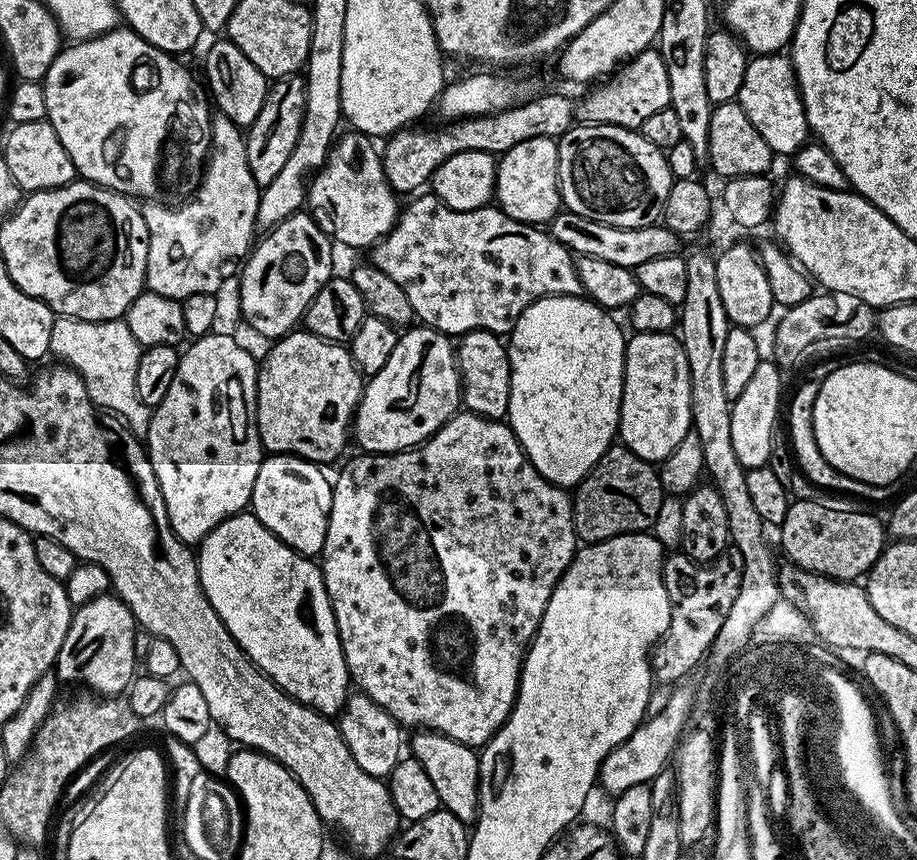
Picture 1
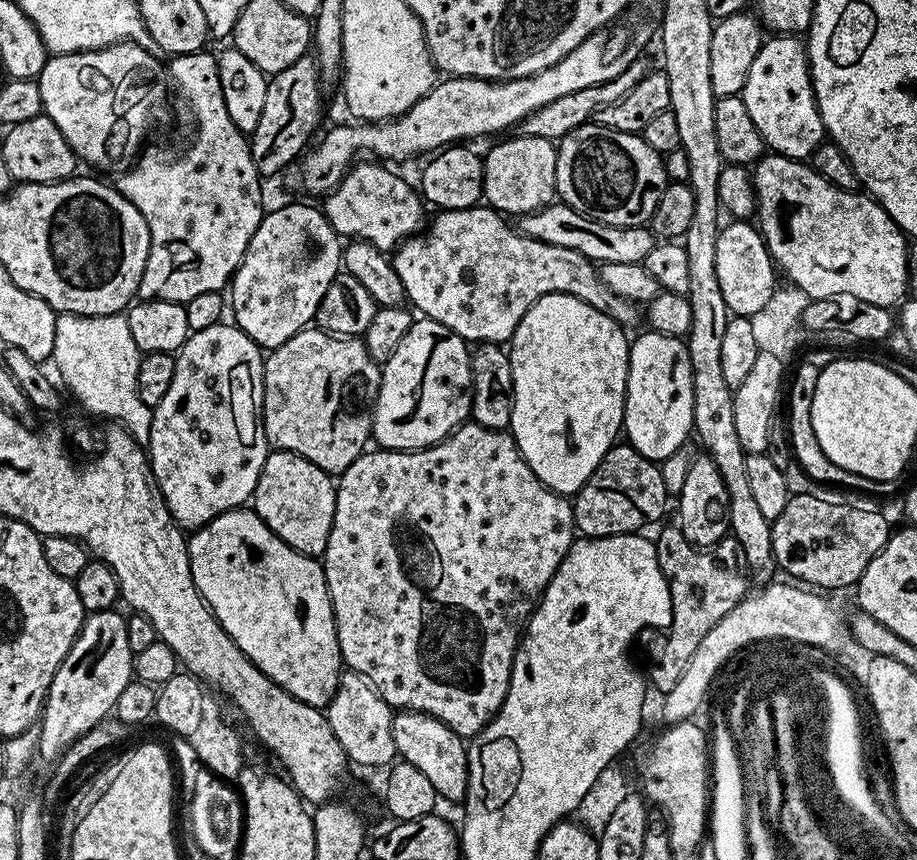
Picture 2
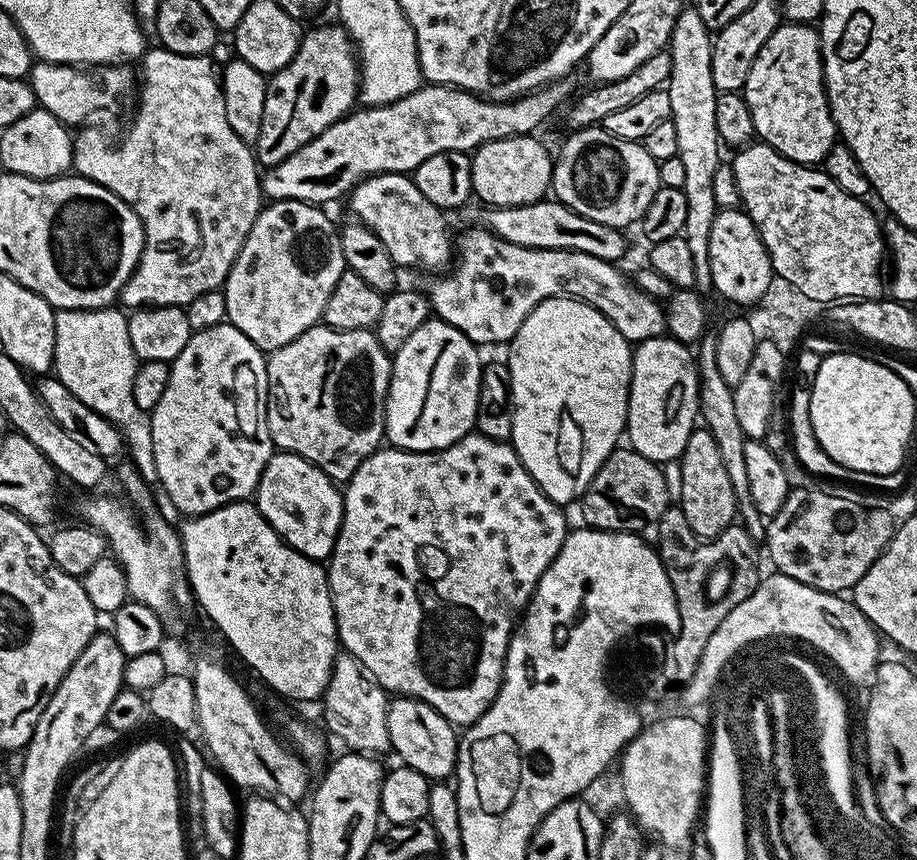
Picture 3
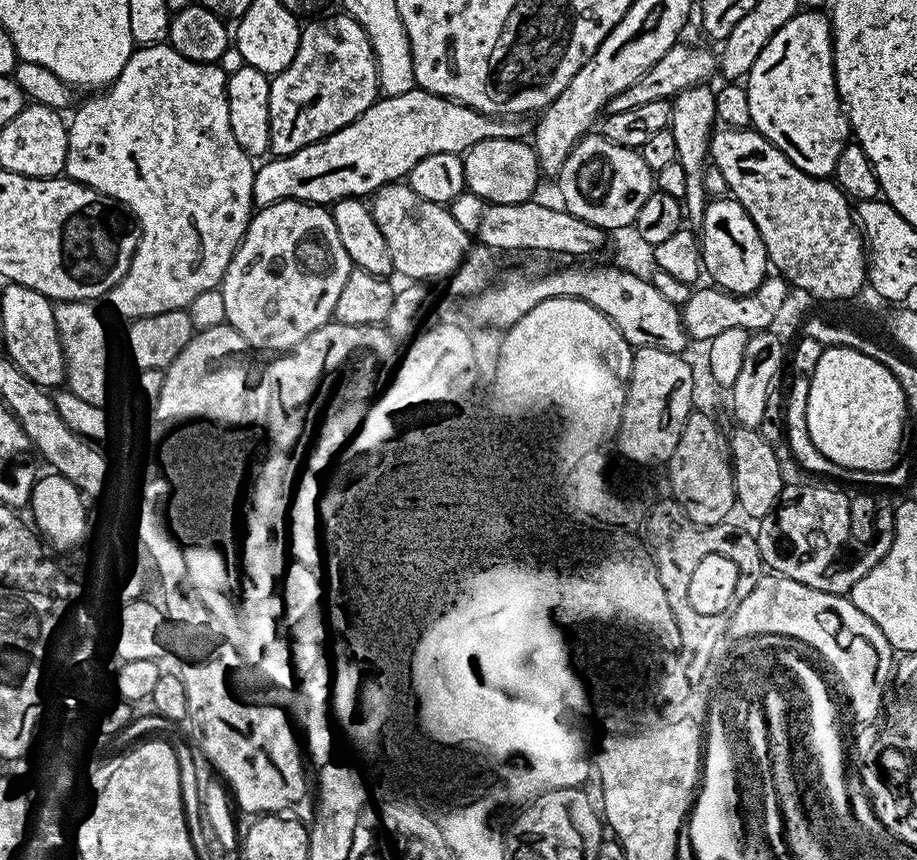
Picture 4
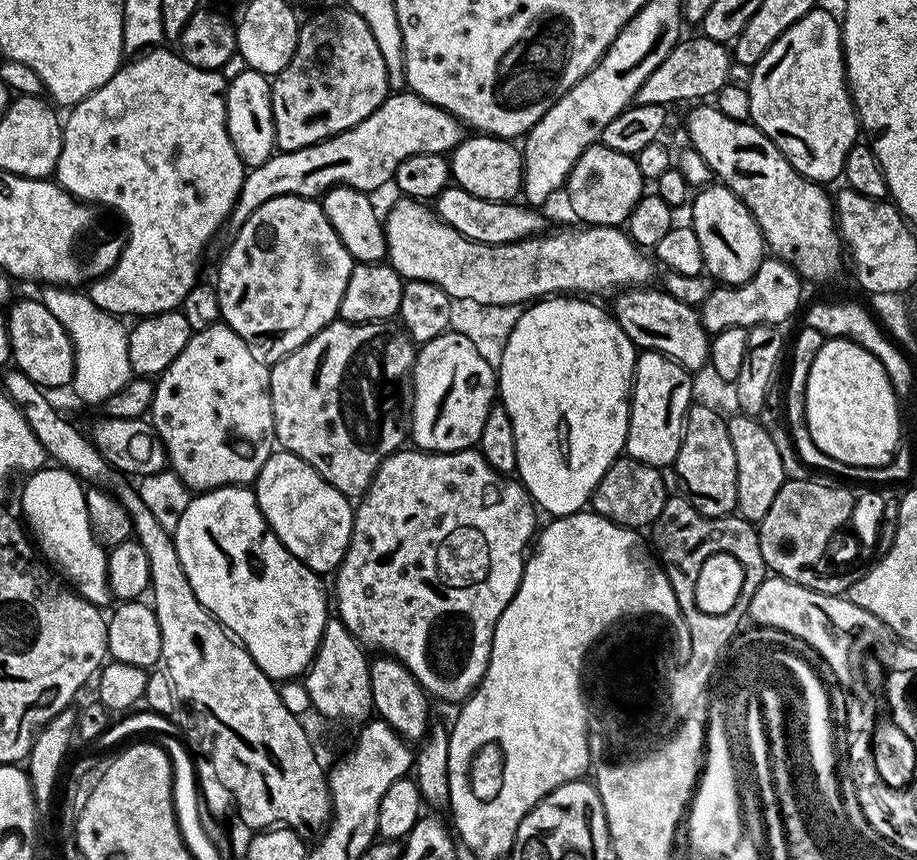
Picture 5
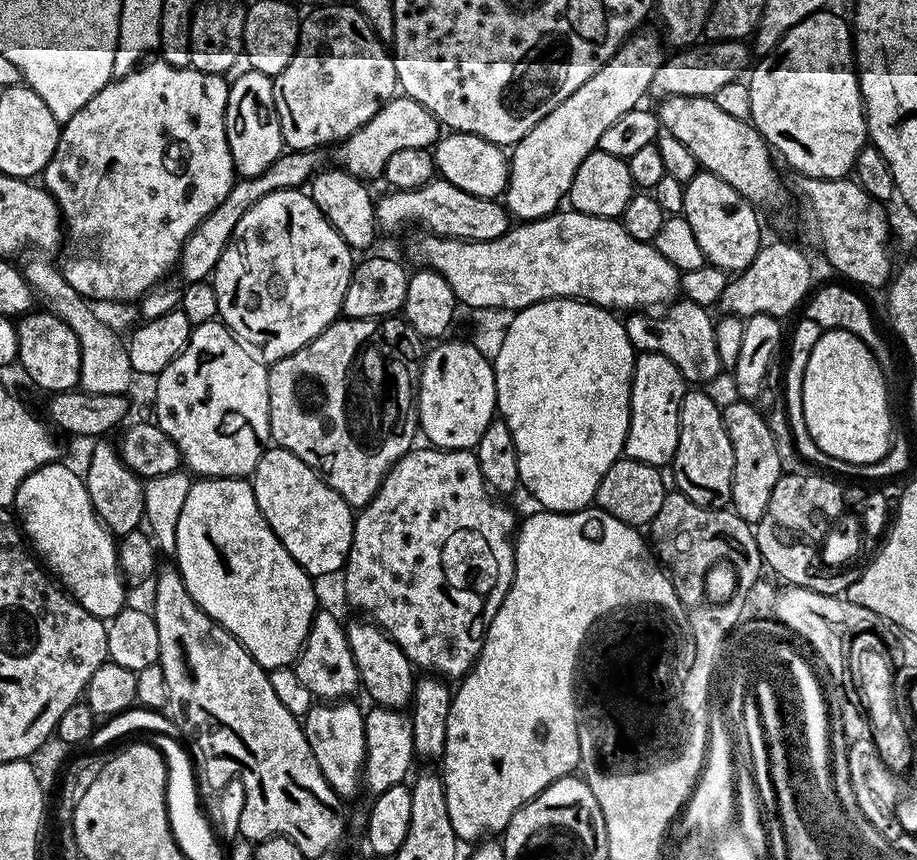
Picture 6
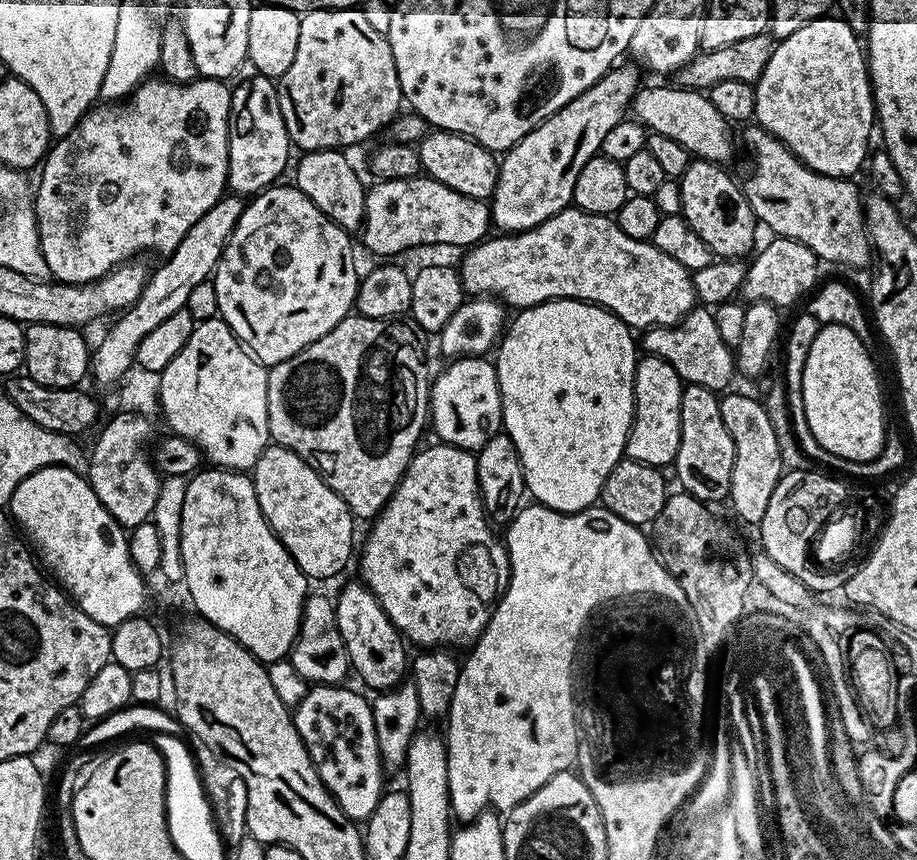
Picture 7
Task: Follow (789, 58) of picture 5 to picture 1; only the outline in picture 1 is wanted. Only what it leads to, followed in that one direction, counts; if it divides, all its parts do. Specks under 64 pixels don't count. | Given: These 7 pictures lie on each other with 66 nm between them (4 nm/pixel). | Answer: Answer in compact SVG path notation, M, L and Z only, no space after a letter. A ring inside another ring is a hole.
M756 54L746 66L746 78L742 78L742 90L738 97L746 118L754 122L754 130L766 138L773 153L791 157L802 145L809 143L810 133L800 87L792 69L792 61L784 54Z

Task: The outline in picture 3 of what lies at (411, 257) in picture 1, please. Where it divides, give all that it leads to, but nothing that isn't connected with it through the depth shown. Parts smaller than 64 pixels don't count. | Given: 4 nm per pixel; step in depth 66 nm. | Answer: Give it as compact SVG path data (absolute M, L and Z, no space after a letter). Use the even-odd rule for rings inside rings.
M471 227L458 236L456 269L449 276L438 277L426 288L426 295L431 311L462 330L473 344L507 345L543 300L559 296L571 296L594 306L630 342L665 335L661 301L627 280L615 263L574 250L514 246L514 242L498 238L487 228Z

